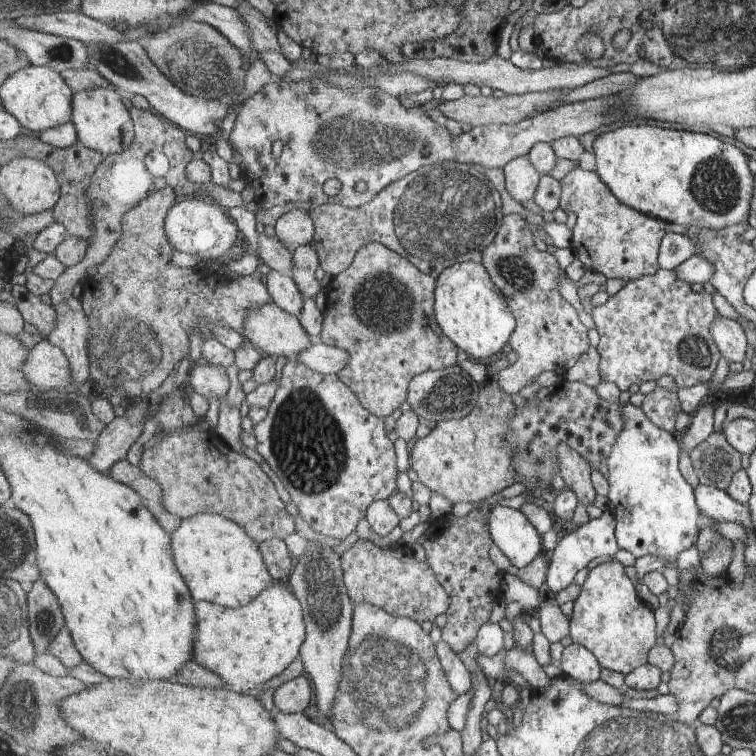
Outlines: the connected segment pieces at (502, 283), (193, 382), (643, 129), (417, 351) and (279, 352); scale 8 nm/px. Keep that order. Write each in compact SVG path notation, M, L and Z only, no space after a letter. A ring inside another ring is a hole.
M519 214L506 215L497 242L487 246L482 254L482 263L507 297L513 314L516 314L517 328L510 346L515 352L518 367L525 368L530 378L549 370L562 376L592 346L587 326L581 322L575 306L561 294L561 279L565 276L565 270L561 269L553 253L547 253L538 243L533 236L534 230L529 230L528 225L529 222Z
M207 361L206 364L194 365L189 370L189 383L195 393L203 394L205 398L225 398L231 390L229 374L223 366L217 366Z
M623 122L616 129L600 132L593 141L593 149L596 172L621 202L635 210L686 228L697 226L723 230L749 220L753 178L749 172L749 157L735 144L705 133L665 129L649 124L632 126Z
M376 242L369 244L369 246L365 246L360 253L357 253L357 258L355 258L353 264L343 272L343 274L332 277L326 288L328 293L327 310L325 310L324 325L320 339L329 345L345 348L345 350L351 354L349 364L339 372L339 378L341 378L343 382L355 392L357 398L360 399L361 404L363 404L369 412L379 417L391 416L397 408L401 408L401 406L405 404L405 400L408 400L409 386L411 385L413 378L427 371L453 367L459 362L459 360L457 360L459 346L457 346L457 344L444 333L440 323L437 322L435 310L436 279L437 278L434 275L423 272L416 263L409 262L409 258L397 254L397 252L391 250L388 246L385 246L380 242Z
M275 301L265 304L259 310L253 310L247 316L245 328L243 328L241 333L246 337L247 341L251 341L265 355L281 356L287 360L291 357L297 358L301 352L309 350L314 343L300 318L283 310Z

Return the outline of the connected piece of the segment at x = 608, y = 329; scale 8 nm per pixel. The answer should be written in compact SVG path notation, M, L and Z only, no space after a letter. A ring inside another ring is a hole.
M660 268L657 274L629 281L606 303L594 307L591 316L600 337L598 351L602 380L614 382L621 390L632 391L640 384L667 375L674 379L677 388L706 384L713 378L723 357L711 334L711 326L720 316L713 304L713 296L705 291L695 292L688 282L677 276L676 270Z

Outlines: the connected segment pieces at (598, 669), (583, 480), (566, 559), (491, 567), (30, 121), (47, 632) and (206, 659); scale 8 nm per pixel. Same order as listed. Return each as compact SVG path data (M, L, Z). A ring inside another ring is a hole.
M571 643L564 650L559 667L563 674L583 684L593 684L602 678L602 666L596 654L581 643Z
M561 444L558 449L559 475L565 486L577 494L582 505L594 504L598 492L593 484L591 462L585 460L569 444Z
M607 508L600 517L590 519L565 535L549 553L550 566L547 584L551 597L571 586L575 582L577 574L587 568L595 558L603 558L603 556L612 558L617 552L619 552L619 546L617 546L617 538L615 538L615 515Z
M483 505L464 517L449 513L433 520L425 532L426 561L453 602L447 614L446 627L441 630L441 639L459 654L476 642L479 629L494 619L494 612L504 601L501 586L504 574L489 558L489 550L494 544L489 528L491 511L492 506Z
M31 65L12 74L1 89L4 108L19 120L22 126L43 132L65 124L73 118L72 87L52 68L43 65Z
M41 579L27 594L28 623L36 652L47 652L51 642L66 625L66 618L57 595Z
M283 584L269 586L247 606L231 609L199 602L196 608L195 661L215 672L231 690L253 691L285 672L299 657L306 639L304 607L292 589Z

